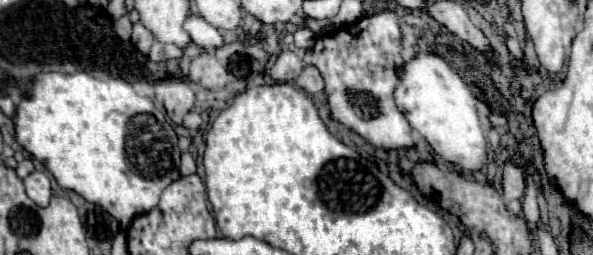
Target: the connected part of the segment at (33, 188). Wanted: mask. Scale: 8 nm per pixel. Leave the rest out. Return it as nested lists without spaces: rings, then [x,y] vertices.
[[[33,171],[23,183],[25,183],[25,191],[27,191],[29,199],[39,203],[41,207],[47,207],[49,197],[51,197],[51,185],[49,185],[47,175],[41,171]]]

